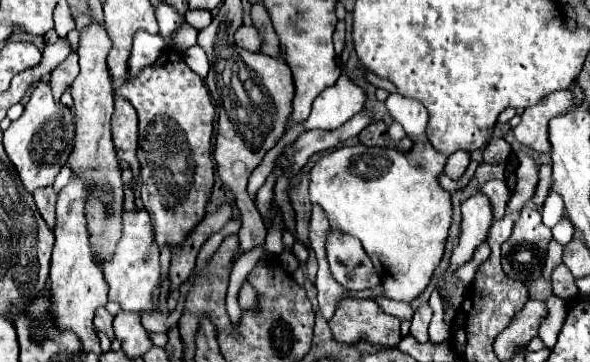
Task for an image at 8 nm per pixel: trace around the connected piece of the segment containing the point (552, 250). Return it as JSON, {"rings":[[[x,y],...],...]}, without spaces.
{"rings":[[[551,239],[549,241],[549,251],[547,251],[547,261],[545,261],[545,273],[543,273],[547,279],[551,279],[553,267],[557,263],[561,263],[561,253],[563,253],[563,247],[555,239]]]}

